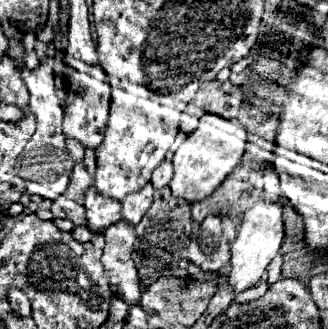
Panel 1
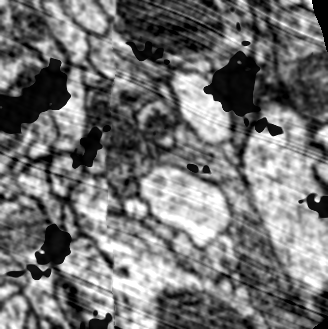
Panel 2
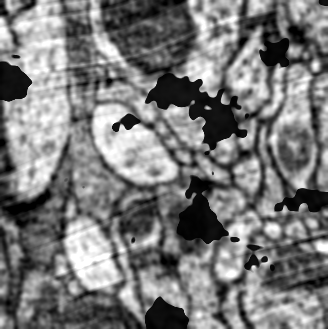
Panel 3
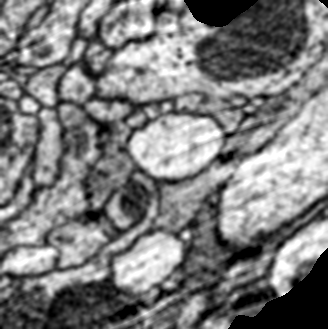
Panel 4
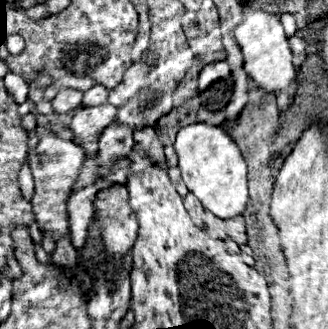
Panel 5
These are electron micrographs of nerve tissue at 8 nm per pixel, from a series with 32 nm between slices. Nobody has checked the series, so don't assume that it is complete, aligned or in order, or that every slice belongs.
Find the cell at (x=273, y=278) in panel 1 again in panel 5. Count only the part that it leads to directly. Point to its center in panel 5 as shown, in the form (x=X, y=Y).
(x=297, y=46)

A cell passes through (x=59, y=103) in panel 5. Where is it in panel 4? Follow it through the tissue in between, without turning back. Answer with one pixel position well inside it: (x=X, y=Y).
(x=9, y=90)

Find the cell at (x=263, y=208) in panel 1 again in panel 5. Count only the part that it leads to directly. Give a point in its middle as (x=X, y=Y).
(x=267, y=55)

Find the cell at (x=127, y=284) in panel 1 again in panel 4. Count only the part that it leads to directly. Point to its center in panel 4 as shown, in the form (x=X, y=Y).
(x=49, y=145)

